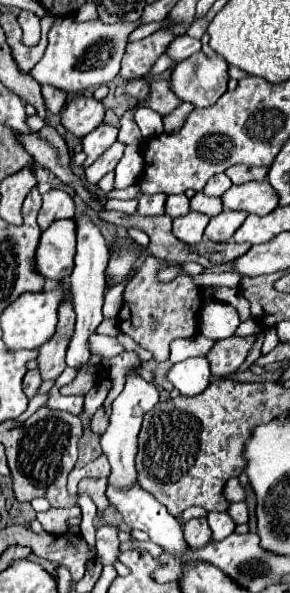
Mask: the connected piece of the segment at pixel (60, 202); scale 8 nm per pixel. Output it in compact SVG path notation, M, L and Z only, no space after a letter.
M51 189L43 193L43 207L39 211L39 227L47 229L55 219L71 219L73 211L75 211L73 199L61 189Z

